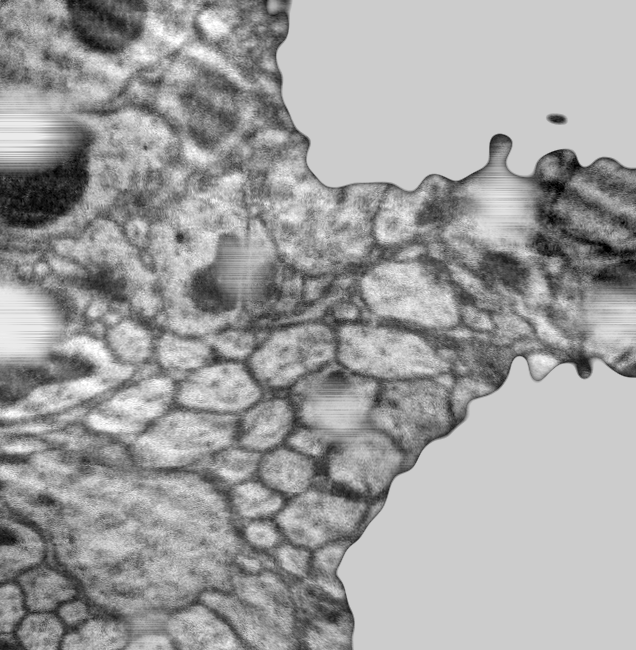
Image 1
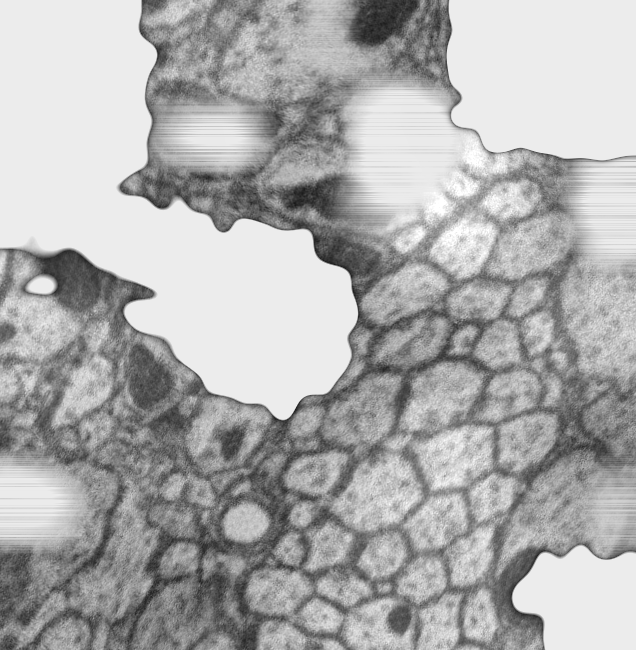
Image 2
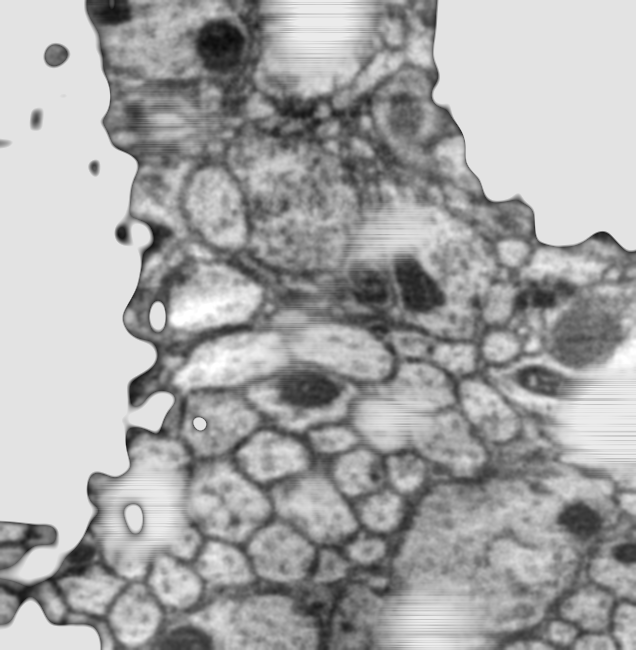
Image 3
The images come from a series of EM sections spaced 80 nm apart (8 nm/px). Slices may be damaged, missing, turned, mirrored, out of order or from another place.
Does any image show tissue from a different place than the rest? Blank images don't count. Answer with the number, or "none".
none

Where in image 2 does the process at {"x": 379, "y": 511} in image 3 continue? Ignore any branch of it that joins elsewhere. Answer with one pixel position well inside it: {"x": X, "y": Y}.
{"x": 537, "y": 325}

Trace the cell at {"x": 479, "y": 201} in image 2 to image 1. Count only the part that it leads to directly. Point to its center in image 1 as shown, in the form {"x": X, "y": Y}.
{"x": 125, "y": 413}

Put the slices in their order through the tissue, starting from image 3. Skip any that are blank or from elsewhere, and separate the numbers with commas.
3, 1, 2

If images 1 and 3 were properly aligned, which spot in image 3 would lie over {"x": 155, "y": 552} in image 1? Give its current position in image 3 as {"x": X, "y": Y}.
{"x": 478, "y": 574}

